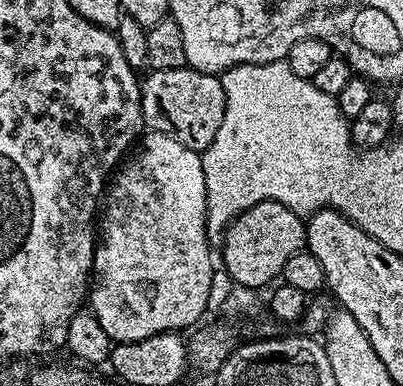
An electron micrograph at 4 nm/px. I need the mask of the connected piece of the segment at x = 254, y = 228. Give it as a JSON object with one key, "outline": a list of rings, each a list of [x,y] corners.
{"outline":[[[276,200],[257,202],[235,217],[223,233],[223,268],[235,279],[236,285],[261,290],[282,277],[285,262],[293,254],[304,251],[306,242],[307,225],[300,213]]]}

